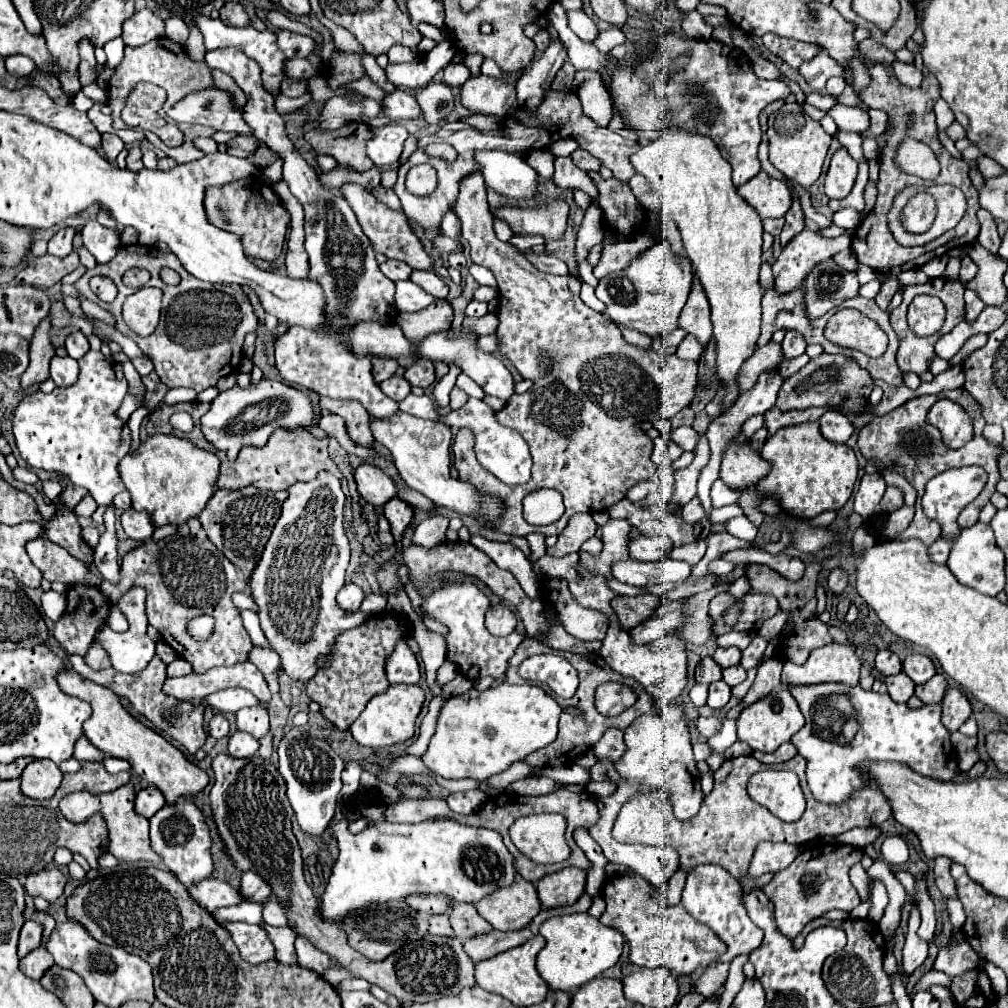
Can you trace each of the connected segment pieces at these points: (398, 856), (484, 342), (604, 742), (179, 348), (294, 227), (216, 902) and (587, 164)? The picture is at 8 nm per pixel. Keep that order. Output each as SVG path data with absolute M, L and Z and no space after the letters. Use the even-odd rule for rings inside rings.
M361 801L359 809L361 815L373 821L373 825L367 825L361 833L351 835L347 829L347 821L331 823L331 827L335 829L335 839L339 843L339 857L321 897L321 911L329 911L329 921L341 921L347 911L359 909L371 901L385 903L391 899L403 899L411 893L443 893L459 903L477 903L485 895L509 887L515 881L517 869L513 865L513 855L503 845L503 839L497 831L467 827L453 819L429 819L417 825L387 823L381 821L381 813L385 813L385 805L381 801Z
M485 335L485 337L479 337L477 347L479 347L481 351L495 351L495 353L499 353L499 339L497 339L495 335Z
M607 729L607 733L603 733L601 741L597 741L597 745L593 747L593 753L599 759L611 759L611 761L619 761L621 755L625 753L625 741L623 741L623 731L621 729Z
M129 245L121 247L115 259L107 265L97 265L95 269L89 269L77 283L75 289L87 297L89 301L97 303L101 309L109 311L115 317L115 329L127 337L131 337L139 349L155 363L155 371L159 379L167 387L191 387L195 391L205 391L207 387L215 387L217 381L235 371L241 361L241 349L243 339L247 333L257 329L257 317L253 313L253 307L243 293L239 285L221 285L221 283L205 283L193 277L185 267L177 261L177 257L169 251L159 251L157 247L145 247L145 245ZM131 267L145 267L151 271L149 287L159 287L163 291L163 315L161 323L149 337L135 335L121 319L121 307L125 297L131 295L131 287L123 285L121 277ZM163 267L171 267L181 275L181 283L177 287L165 285L159 277L159 271ZM93 275L107 275L113 279L113 283L119 287L119 295L113 303L101 301L91 289L89 279Z
M285 181L277 183L273 187L277 195L281 197L285 209L291 213L291 233L289 233L289 243L287 243L287 275L289 277L307 277L309 275L309 261L307 261L307 251L303 247L305 241L305 211L301 203L291 195L289 187Z
M213 877L199 881L195 887L189 889L189 895L209 913L213 913L217 907L231 907L245 901L235 887Z
M577 149L571 159L573 159L573 163L581 170L599 171L599 167L601 167L601 163L599 163L597 159L593 159L593 157L591 157L587 151L583 151L583 149Z

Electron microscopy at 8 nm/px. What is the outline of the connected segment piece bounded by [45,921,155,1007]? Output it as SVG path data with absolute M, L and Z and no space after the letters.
M65 921L65 923L57 925L45 947L53 955L57 965L79 973L83 977L85 985L91 989L93 997L97 1001L105 1003L107 1007L119 1007L131 999L141 999L141 1001L149 1001L149 1003L155 1001L153 975L151 975L149 963L137 955L127 953L123 947L107 947L107 945L97 943L75 921Z

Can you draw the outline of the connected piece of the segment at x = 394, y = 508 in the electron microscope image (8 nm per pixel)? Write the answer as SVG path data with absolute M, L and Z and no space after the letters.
M395 497L395 499L391 499L389 503L385 503L383 515L385 515L385 519L387 519L389 525L391 525L391 533L393 533L395 539L399 541L399 539L401 539L401 533L405 531L405 527L407 527L407 525L411 523L411 519L413 519L413 507L411 507L407 501Z

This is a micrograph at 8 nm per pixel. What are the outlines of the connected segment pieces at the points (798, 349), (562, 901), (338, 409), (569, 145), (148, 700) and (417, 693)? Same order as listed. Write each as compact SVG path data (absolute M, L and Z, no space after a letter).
M787 331L785 339L783 339L783 343L781 343L781 349L783 349L783 359L781 359L781 363L803 355L803 353L805 353L805 347L807 347L807 343L805 343L805 339L803 339L797 331Z
M567 867L557 873L545 875L537 883L537 895L545 909L573 905L585 891L585 871Z
M321 397L319 403L321 403L321 407L327 407L327 411L337 413L347 421L347 431L355 443L365 445L365 447L373 447L373 433L369 427L371 419L359 401L349 401L349 399L335 401L335 399Z
M561 139L561 141L555 141L555 143L551 143L551 147L549 147L549 151L553 153L553 155L561 155L561 157L569 157L575 149L577 149L579 145L575 143L575 139Z
M71 655L69 661L73 665L73 669L81 676L92 680L93 682L111 689L115 695L129 699L129 703L141 713L145 715L157 729L169 733L173 739L177 739L185 749L189 749L189 753L197 753L203 745L205 745L205 729L203 729L203 705L193 705L189 701L177 701L175 697L169 697L163 693L163 681L167 679L165 673L165 663L159 657L153 657L153 661L149 663L149 667L143 673L135 673L135 675L125 675L115 671L113 667L95 671L91 669L80 655Z
M389 685L385 693L375 695L363 709L363 713L353 721L349 731L355 741L365 747L389 747L395 743L403 743L415 733L415 719L425 701L425 693L419 685Z

